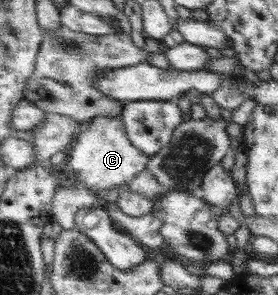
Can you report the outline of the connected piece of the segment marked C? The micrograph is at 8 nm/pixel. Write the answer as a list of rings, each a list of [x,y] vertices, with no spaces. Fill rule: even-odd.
[[[100,116],[84,123],[80,135],[74,140],[70,158],[69,164],[76,182],[90,191],[116,189],[116,187],[128,184],[134,179],[134,175],[144,171],[150,160],[150,157],[132,144],[123,119],[112,116]]]

